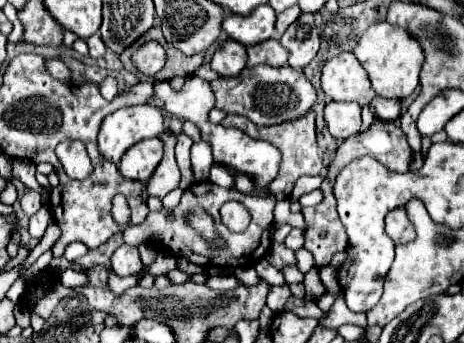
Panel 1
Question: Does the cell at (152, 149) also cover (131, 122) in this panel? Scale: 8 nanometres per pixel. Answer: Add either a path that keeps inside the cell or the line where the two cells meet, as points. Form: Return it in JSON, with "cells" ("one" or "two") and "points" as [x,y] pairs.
{"cells":"two","points":[[118,164],[124,153],[127,153],[127,150],[131,149],[132,145],[135,145],[138,141],[159,138]]}

